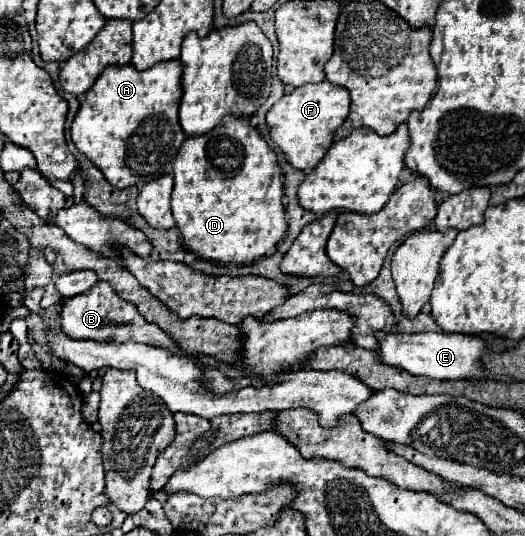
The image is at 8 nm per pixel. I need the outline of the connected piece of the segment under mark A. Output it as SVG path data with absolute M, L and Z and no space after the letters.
M167 60L155 64L143 72L129 66L109 66L85 94L81 108L71 126L71 140L81 154L85 154L111 182L111 186L125 190L137 186L139 182L147 184L163 174L173 174L173 162L177 158L179 146L185 140L185 132L179 124L177 110L181 102L181 62Z

